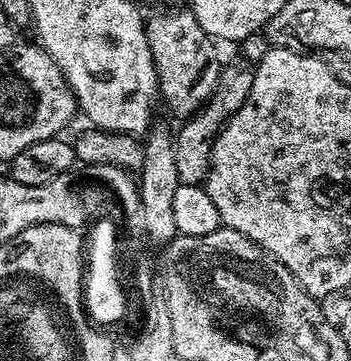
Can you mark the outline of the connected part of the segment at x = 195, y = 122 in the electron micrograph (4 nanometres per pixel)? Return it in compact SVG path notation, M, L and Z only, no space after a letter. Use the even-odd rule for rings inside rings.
M223 64L218 70L218 85L214 94L207 99L205 105L198 112L181 122L182 125L174 133L174 150L176 151L176 175L183 185L202 185L210 170L212 159L212 147L218 132L221 131L226 120L240 107L244 107L244 99L248 99L248 91L252 87L254 70L249 64L226 65Z

